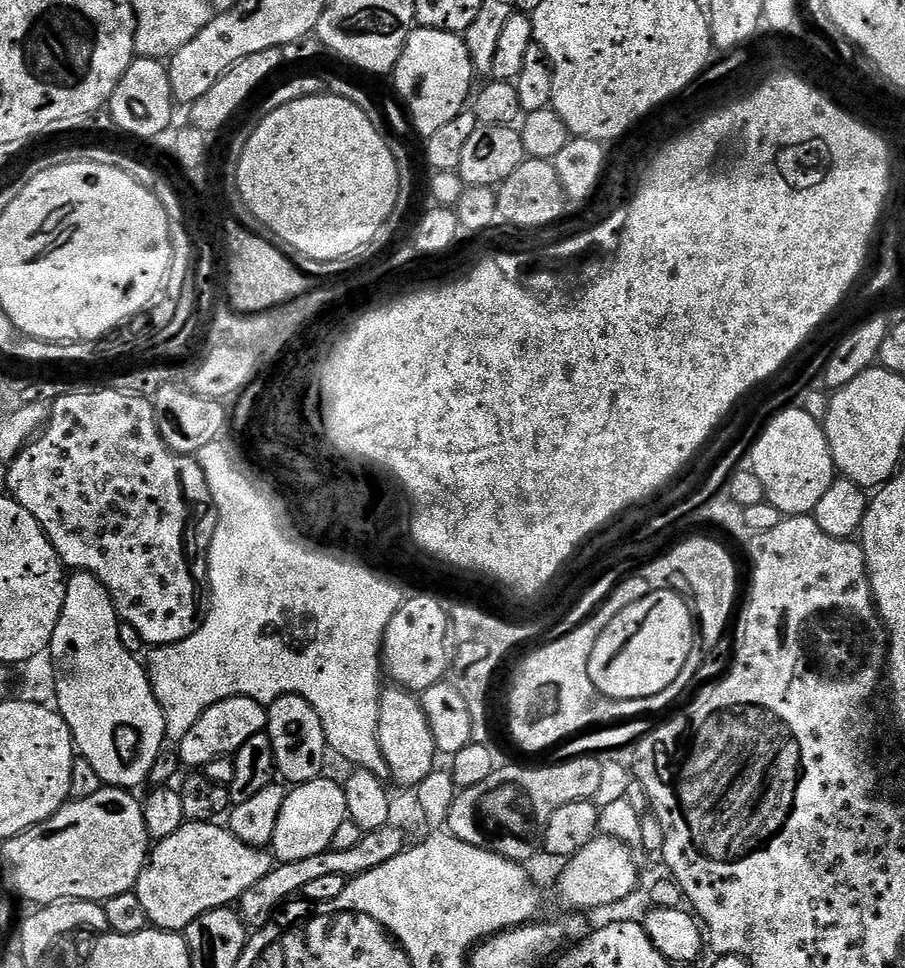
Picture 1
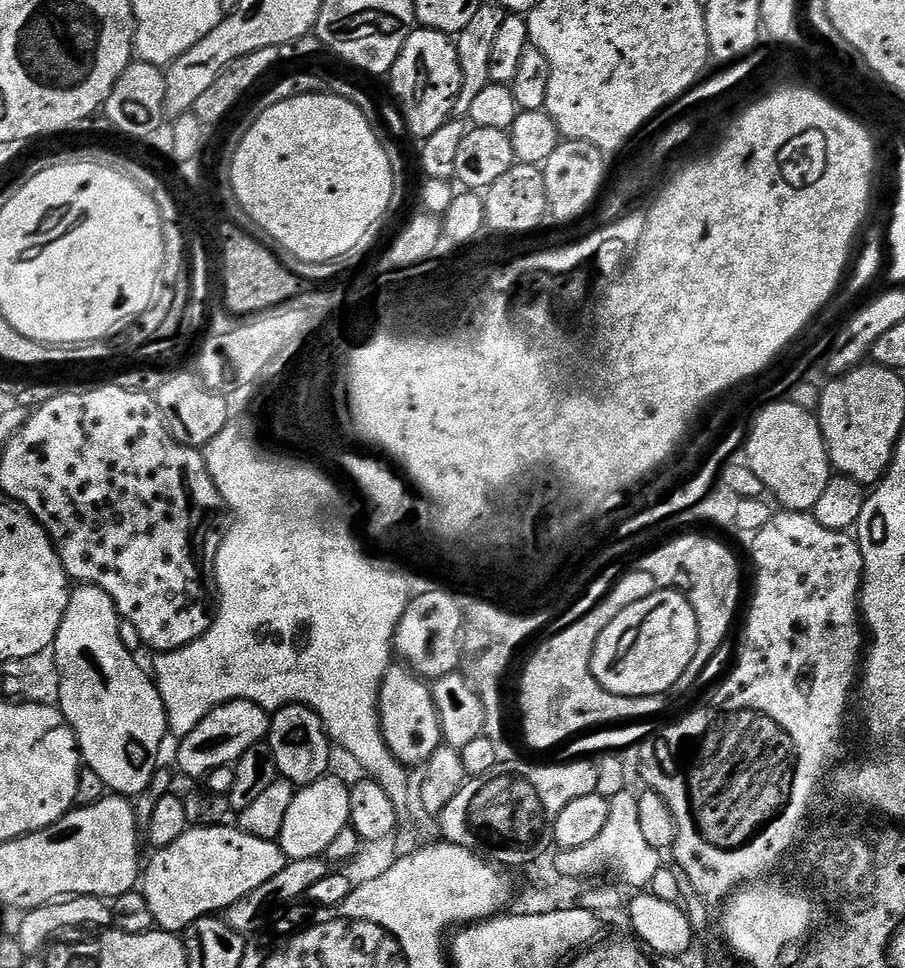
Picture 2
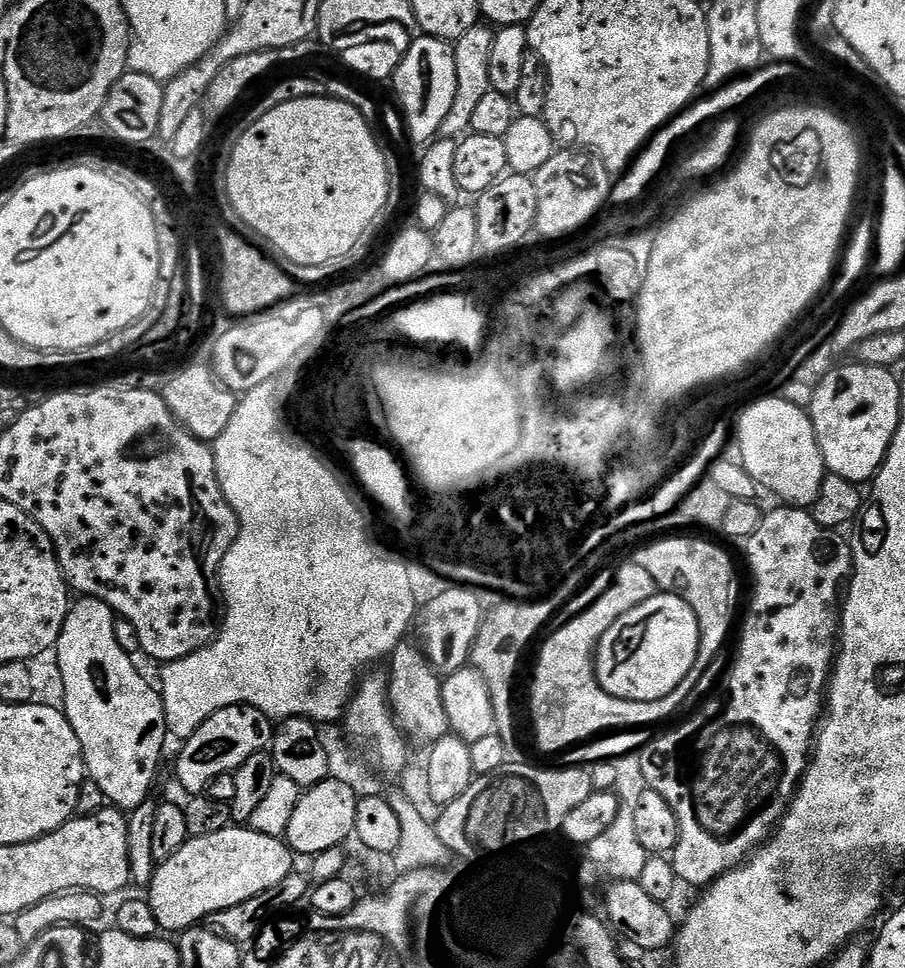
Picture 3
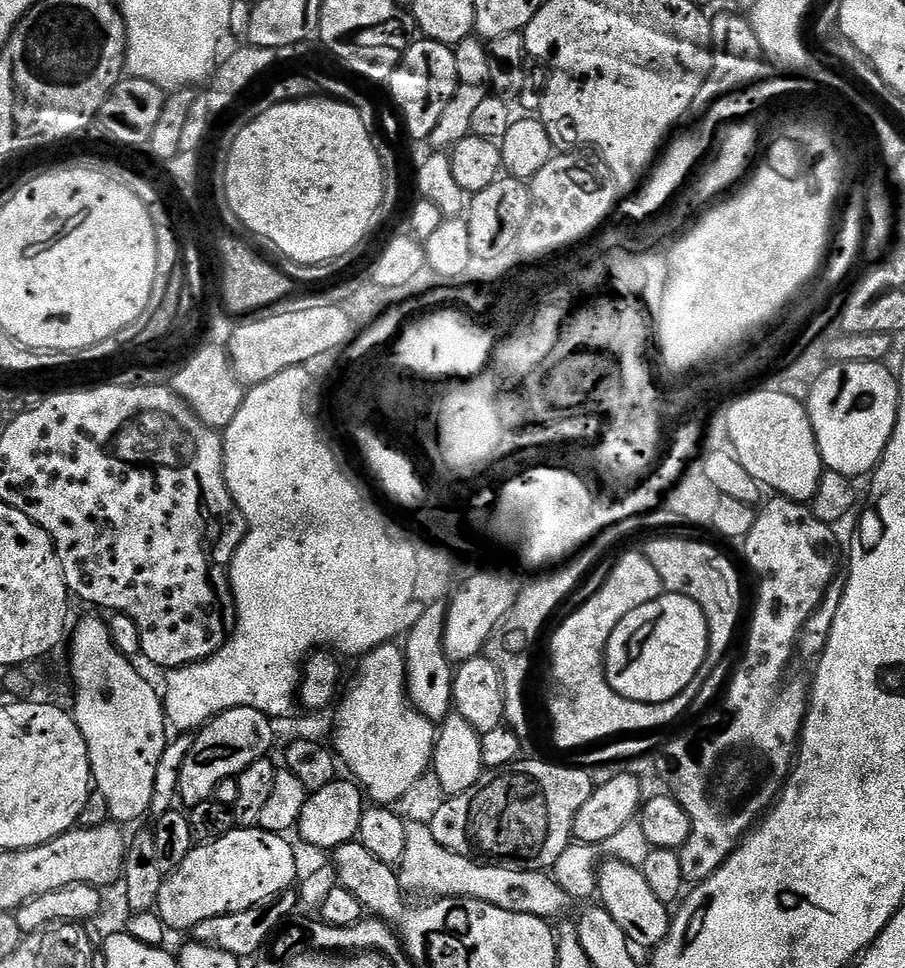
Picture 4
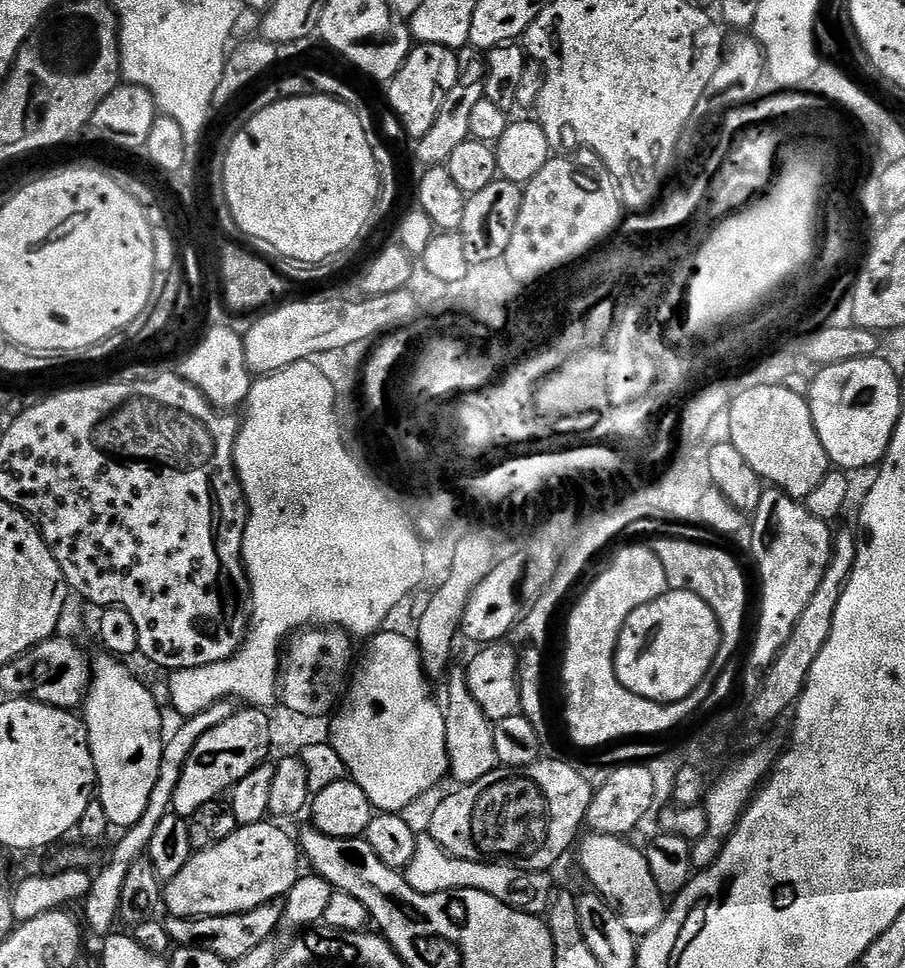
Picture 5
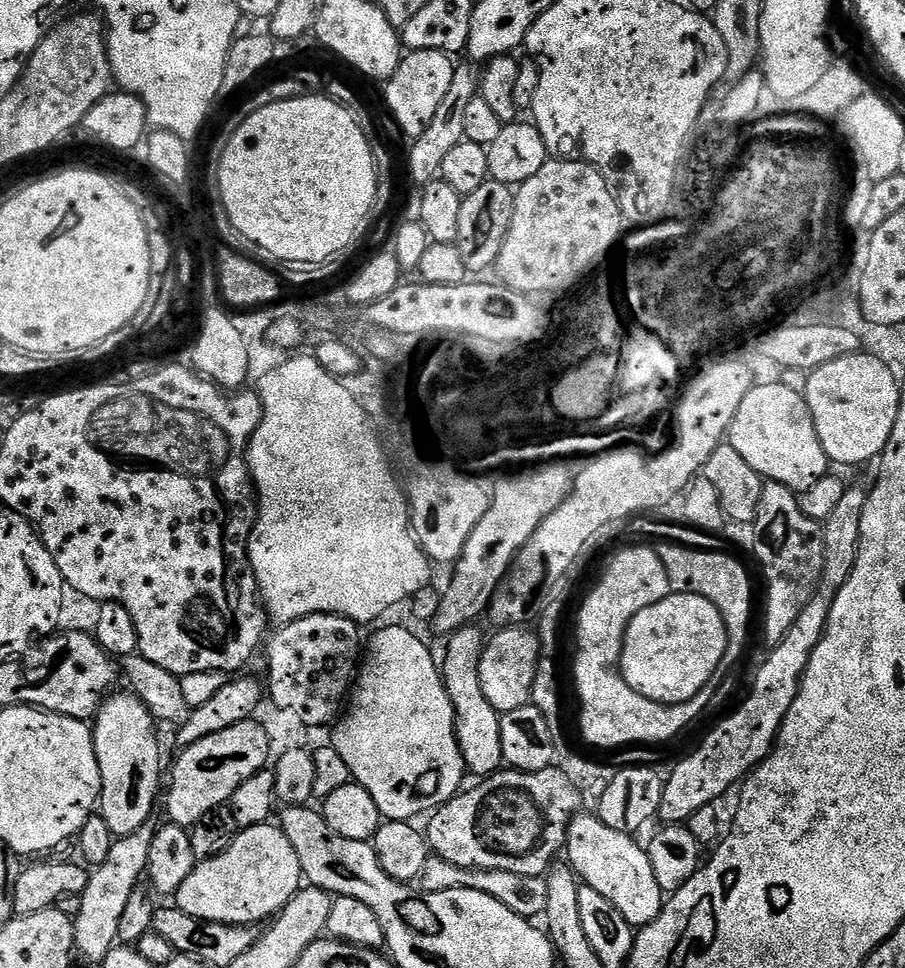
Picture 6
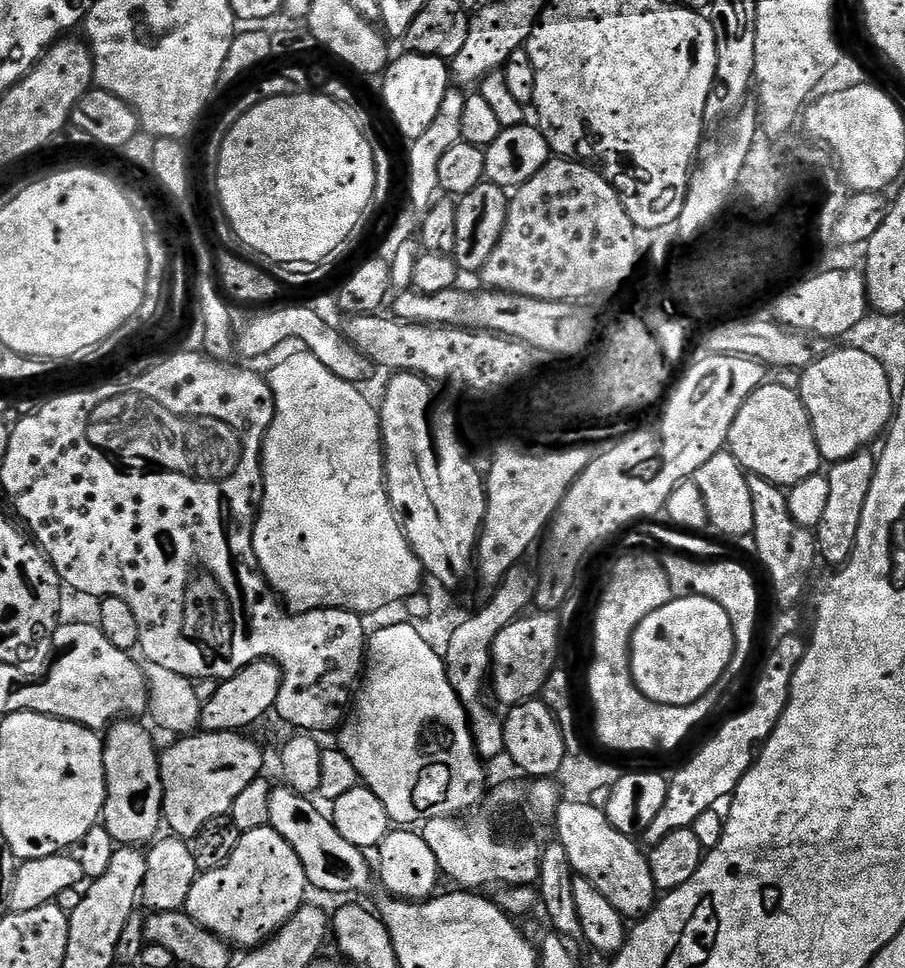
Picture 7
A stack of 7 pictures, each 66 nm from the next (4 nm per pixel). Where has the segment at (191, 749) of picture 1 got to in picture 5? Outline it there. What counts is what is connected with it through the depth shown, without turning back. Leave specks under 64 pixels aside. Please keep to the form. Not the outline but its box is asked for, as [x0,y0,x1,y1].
[172,706,269,818]

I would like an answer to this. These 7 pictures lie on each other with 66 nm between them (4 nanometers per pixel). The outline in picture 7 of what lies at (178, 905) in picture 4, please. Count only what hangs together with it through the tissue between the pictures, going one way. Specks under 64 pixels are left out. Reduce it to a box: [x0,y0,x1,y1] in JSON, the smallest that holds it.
[186,826,310,950]

